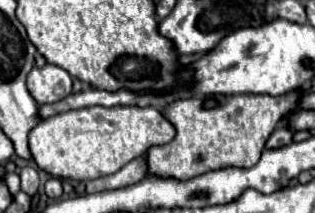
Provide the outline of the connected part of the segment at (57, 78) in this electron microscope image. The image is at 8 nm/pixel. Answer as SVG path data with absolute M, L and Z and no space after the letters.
M49 63L33 67L27 75L27 89L37 103L55 103L71 93L71 75Z

